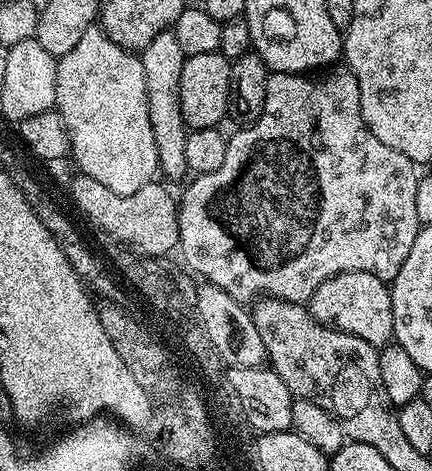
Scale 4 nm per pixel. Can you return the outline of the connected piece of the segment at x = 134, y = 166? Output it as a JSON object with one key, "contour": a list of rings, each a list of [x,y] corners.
{"contour":[[[92,26],[88,32],[81,34],[81,42],[69,50],[69,54],[58,57],[59,69],[57,70],[57,94],[55,95],[55,108],[61,114],[65,126],[69,130],[71,139],[70,159],[75,159],[75,164],[82,175],[94,178],[101,182],[105,190],[113,190],[113,194],[133,194],[133,190],[141,190],[141,186],[152,183],[159,172],[159,159],[157,158],[157,142],[153,142],[153,126],[149,122],[149,102],[145,98],[145,70],[141,66],[139,56],[134,51],[117,46],[104,34],[102,27]]]}

